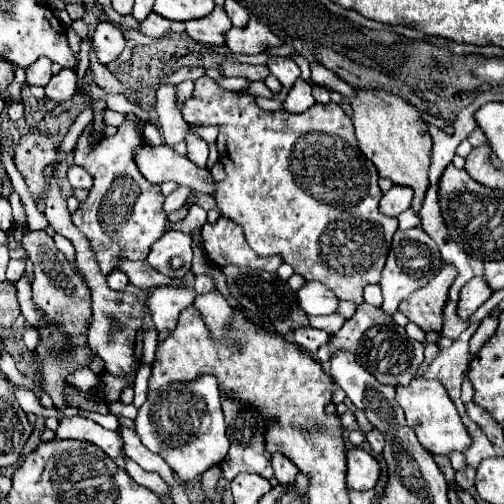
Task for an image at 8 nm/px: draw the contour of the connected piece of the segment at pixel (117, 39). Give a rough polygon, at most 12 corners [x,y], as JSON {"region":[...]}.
{"region":[[101,21],[93,33],[93,47],[103,65],[125,49],[121,29]]}

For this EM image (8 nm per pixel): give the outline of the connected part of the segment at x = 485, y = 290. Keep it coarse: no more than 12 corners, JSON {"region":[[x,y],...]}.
{"region":[[473,277],[459,299],[459,317],[469,319],[489,297],[483,277]]}

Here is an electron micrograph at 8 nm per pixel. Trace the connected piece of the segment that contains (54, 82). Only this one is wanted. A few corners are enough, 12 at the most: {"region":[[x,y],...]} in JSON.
{"region":[[73,69],[53,75],[45,93],[53,101],[67,101],[77,93]]}

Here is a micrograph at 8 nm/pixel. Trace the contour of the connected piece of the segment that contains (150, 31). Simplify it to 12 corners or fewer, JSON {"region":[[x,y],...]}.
{"region":[[157,13],[141,23],[141,33],[163,37],[185,31],[185,23],[165,19]]}

